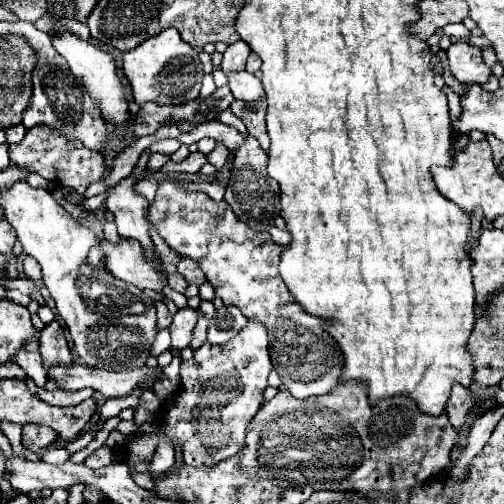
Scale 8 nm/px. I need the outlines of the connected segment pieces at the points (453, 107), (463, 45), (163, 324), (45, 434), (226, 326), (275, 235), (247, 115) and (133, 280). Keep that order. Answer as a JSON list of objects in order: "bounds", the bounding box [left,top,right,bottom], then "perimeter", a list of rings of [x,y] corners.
[{"bounds":[442,85,461,122],"perimeter":[[[444,85],[442,91],[444,91],[447,96],[449,112],[451,112],[451,120],[455,122],[461,114],[460,96],[450,89],[451,88],[449,86]]]},{"bounds":[447,42,491,84],"perimeter":[[[455,42],[449,46],[447,68],[461,84],[485,84],[491,76],[491,68],[481,60],[481,50],[467,42]]]},{"bounds":[155,300,173,330],"perimeter":[[[155,300],[155,310],[157,310],[157,330],[169,328],[173,322],[173,314],[167,310],[167,306],[159,300]]]},{"bounds":[23,424,55,452],"perimeter":[[[27,424],[23,426],[23,446],[31,452],[41,452],[55,442],[55,432],[47,426]]]},{"bounds":[207,306,247,344],"perimeter":[[[223,306],[221,310],[215,312],[211,318],[209,330],[207,330],[207,340],[211,344],[225,344],[231,340],[243,326],[247,324],[247,318],[241,314],[239,308],[233,306]]]},{"bounds":[268,226,292,246],"perimeter":[[[271,226],[268,229],[268,232],[271,235],[272,239],[279,245],[287,246],[291,243],[292,236],[286,230],[281,230],[275,226]]]},{"bounds":[231,100,269,150],"perimeter":[[[257,100],[257,106],[253,104],[249,106],[247,102],[231,104],[231,112],[243,120],[243,124],[247,126],[247,132],[259,140],[263,150],[269,148],[269,136],[265,132],[265,108],[267,108],[265,100]]]},{"bounds":[87,238,187,308],"perimeter":[[[103,238],[97,246],[91,248],[89,256],[87,256],[87,264],[93,264],[93,266],[99,266],[103,264],[107,268],[109,274],[113,274],[115,278],[127,282],[127,284],[133,284],[137,288],[149,288],[149,290],[163,290],[167,294],[169,300],[173,300],[177,304],[177,308],[187,308],[187,298],[185,294],[179,294],[175,290],[169,288],[167,284],[167,276],[163,272],[157,272],[145,258],[143,258],[143,252],[141,252],[141,246],[137,244],[137,240],[133,238],[119,238],[119,242],[111,242],[107,238]]]}]

